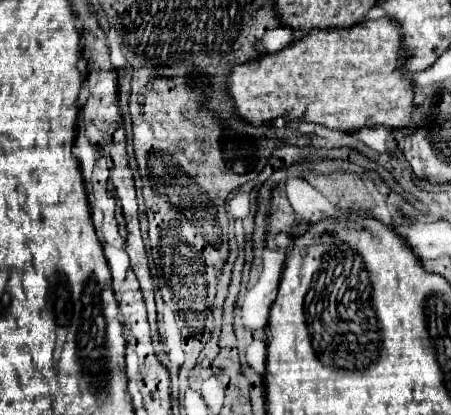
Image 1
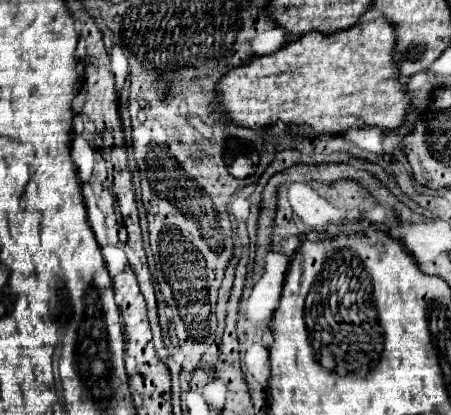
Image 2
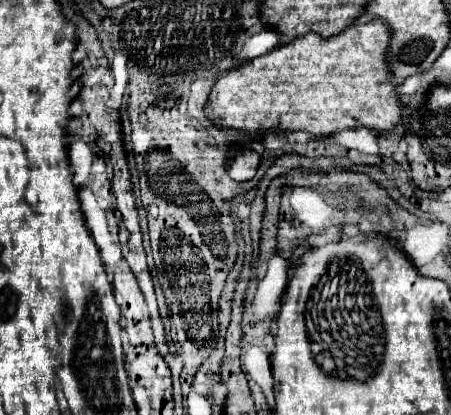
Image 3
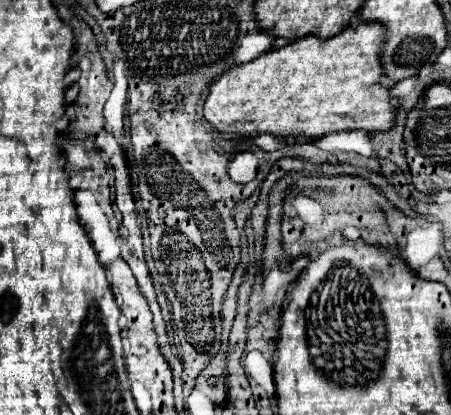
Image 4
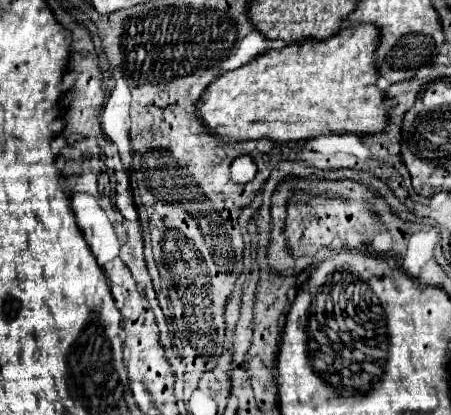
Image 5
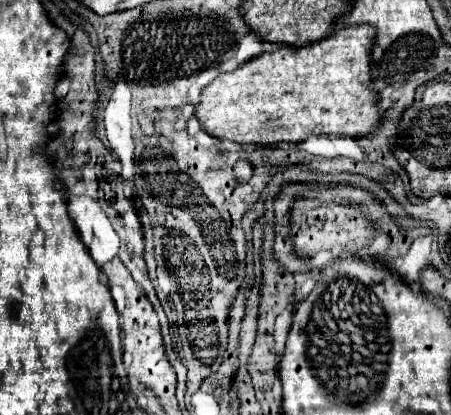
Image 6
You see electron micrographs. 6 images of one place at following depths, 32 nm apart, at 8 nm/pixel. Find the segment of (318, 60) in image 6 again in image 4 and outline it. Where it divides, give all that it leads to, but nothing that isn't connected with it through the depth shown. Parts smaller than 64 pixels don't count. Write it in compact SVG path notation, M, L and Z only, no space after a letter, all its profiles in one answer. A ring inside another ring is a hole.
M360 22L356 26L344 28L340 34L328 40L306 36L302 40L286 44L280 50L268 50L256 60L220 74L212 82L208 90L210 94L206 96L204 102L204 118L212 124L216 132L240 138L254 138L262 134L272 134L276 138L288 138L288 136L320 138L322 134L344 132L344 130L366 130L366 132L388 130L394 124L396 108L390 104L388 88L382 88L378 82L382 76L382 66L380 66L382 44L384 44L384 28L378 22Z

